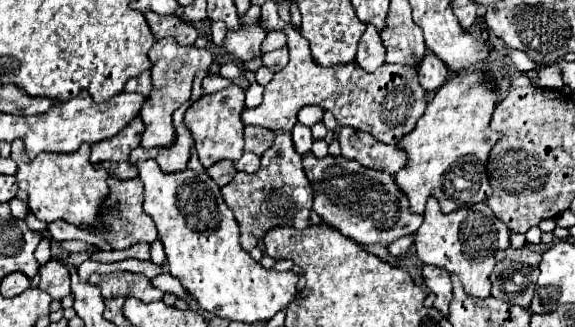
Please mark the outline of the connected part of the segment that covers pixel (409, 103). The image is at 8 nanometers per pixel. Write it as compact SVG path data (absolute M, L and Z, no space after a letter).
M289 27L287 33L267 33L261 43L261 53L269 53L283 45L289 45L289 65L273 75L271 83L265 87L263 103L255 109L243 111L245 125L261 125L271 131L291 131L297 123L299 107L319 105L331 111L341 127L347 125L371 133L381 143L397 145L403 135L413 131L417 119L425 111L425 91L419 85L417 69L413 67L385 63L375 73L365 73L357 63L349 63L343 67L319 67L311 59L307 41L293 27Z

